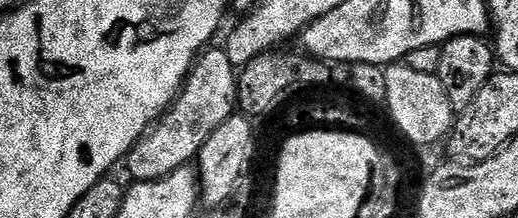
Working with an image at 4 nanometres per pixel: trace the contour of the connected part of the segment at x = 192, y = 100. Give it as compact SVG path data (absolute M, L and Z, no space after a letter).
M219 46L208 47L199 53L195 65L191 67L191 72L187 76L187 80L183 83L182 90L175 97L170 108L159 117L157 123L148 131L147 135L142 136L136 144L131 147L125 161L127 172L135 182L153 182L165 178L169 174L173 174L179 168L186 168L198 157L200 150L205 146L213 132L226 119L236 115L237 105L239 103L239 72L233 66L233 62L229 62L229 54L226 47Z

